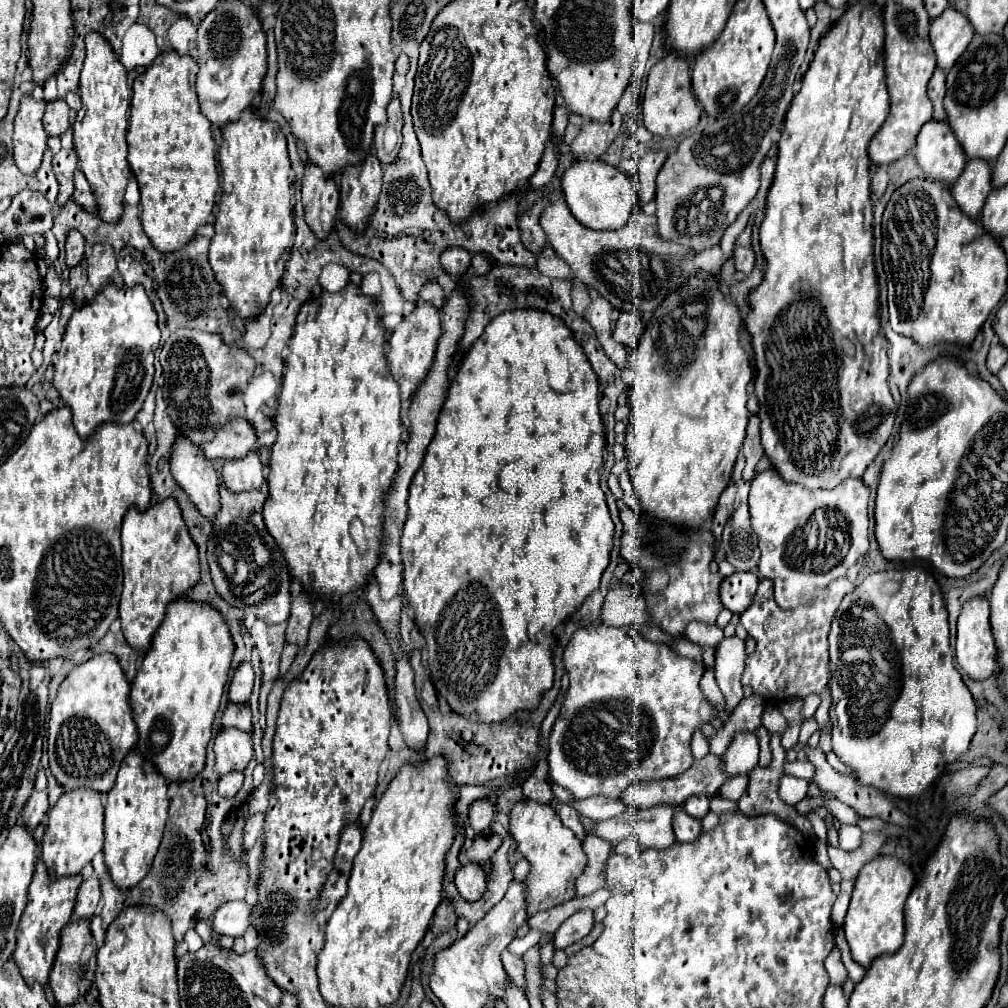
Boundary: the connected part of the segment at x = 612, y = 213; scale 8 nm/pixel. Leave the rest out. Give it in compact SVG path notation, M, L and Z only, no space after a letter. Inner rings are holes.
M578 160L572 164L562 176L562 192L574 218L592 230L622 228L628 222L636 202L636 190L628 176L622 170L600 160Z

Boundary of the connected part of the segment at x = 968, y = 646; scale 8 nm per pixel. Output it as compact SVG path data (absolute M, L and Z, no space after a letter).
M972 598L958 618L956 662L974 680L986 680L996 670L996 646L990 630L990 602Z

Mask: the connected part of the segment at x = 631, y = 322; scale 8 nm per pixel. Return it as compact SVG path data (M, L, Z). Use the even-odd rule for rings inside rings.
M620 312L616 326L614 326L614 340L620 344L626 344L630 348L636 348L642 336L642 320L634 312Z

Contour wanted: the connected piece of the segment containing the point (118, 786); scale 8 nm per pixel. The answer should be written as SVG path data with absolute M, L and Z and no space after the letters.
M130 752L118 772L114 788L106 796L104 808L104 864L120 890L134 888L150 870L152 860L158 852L162 832L168 816L168 796L166 780L148 764L140 754Z

